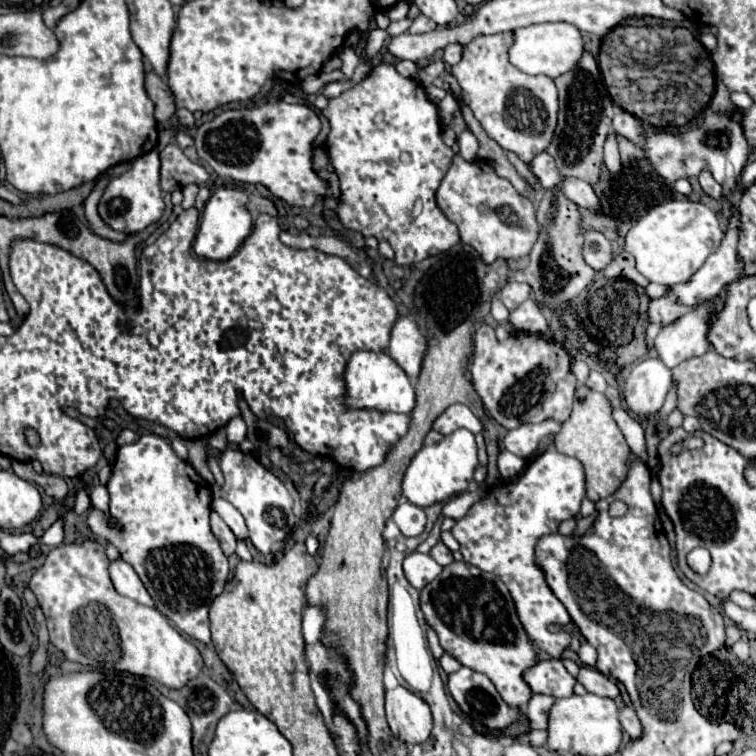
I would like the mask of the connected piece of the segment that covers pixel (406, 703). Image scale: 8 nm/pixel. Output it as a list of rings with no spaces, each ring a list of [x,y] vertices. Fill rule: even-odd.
[[[404,686],[386,692],[386,718],[392,734],[406,744],[420,744],[430,736],[432,714],[428,704]]]

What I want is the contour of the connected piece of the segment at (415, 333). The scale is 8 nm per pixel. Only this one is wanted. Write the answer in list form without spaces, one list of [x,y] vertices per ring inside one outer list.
[[[398,318],[390,332],[388,354],[414,382],[420,374],[422,356],[426,350],[424,332],[410,318]]]

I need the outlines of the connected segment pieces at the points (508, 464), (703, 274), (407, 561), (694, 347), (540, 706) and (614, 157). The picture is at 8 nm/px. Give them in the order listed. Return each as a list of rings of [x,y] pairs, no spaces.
[[[500,452],[498,454],[498,470],[500,470],[502,478],[506,478],[506,480],[514,478],[522,472],[522,468],[524,468],[524,460],[514,456],[512,452]]]
[[[736,212],[728,218],[728,228],[726,228],[726,234],[722,238],[720,248],[708,256],[704,266],[696,274],[692,274],[688,282],[674,286],[674,292],[676,292],[676,298],[680,304],[692,306],[692,304],[700,304],[708,298],[714,298],[726,284],[738,280],[744,274],[744,262],[738,256],[738,232],[740,232],[740,228],[742,228],[742,220],[740,220],[740,214]]]
[[[412,552],[404,558],[404,574],[408,582],[416,588],[422,590],[428,582],[432,582],[438,574],[442,572],[442,566],[428,554],[422,552]]]
[[[720,292],[720,298],[714,302],[708,302],[706,306],[700,306],[698,310],[682,316],[680,320],[664,326],[660,334],[654,340],[654,348],[658,352],[658,358],[668,366],[674,368],[682,364],[688,358],[702,356],[710,350],[710,344],[706,340],[708,332],[708,320],[710,316],[720,308],[724,292]]]
[[[534,694],[528,704],[526,704],[526,716],[530,720],[532,730],[544,730],[548,722],[548,712],[554,704],[554,696],[544,696],[544,694]]]
[[[614,132],[608,134],[606,144],[604,144],[604,164],[606,164],[606,168],[610,170],[612,176],[616,176],[620,172],[620,168],[622,168],[620,152],[618,152],[618,140],[616,140]]]

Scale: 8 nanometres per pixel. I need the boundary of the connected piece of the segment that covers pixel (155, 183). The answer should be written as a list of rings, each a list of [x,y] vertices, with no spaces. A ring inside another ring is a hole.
[[[148,152],[140,158],[134,160],[134,166],[126,170],[120,176],[110,178],[100,204],[98,212],[106,224],[110,224],[114,230],[134,234],[138,230],[144,230],[146,226],[154,224],[162,212],[164,212],[164,202],[162,202],[162,190],[160,190],[160,156],[158,152]]]

